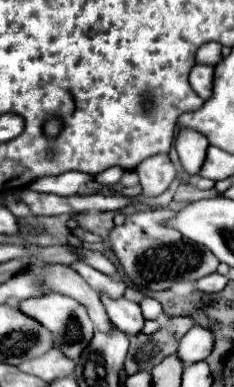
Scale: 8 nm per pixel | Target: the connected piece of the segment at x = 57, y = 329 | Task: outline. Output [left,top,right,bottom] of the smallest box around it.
[18,294,94,360]

